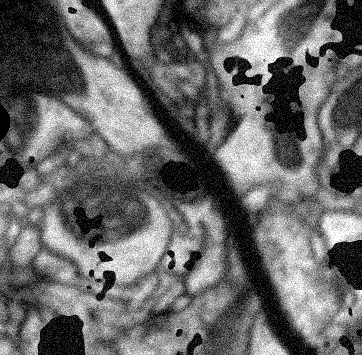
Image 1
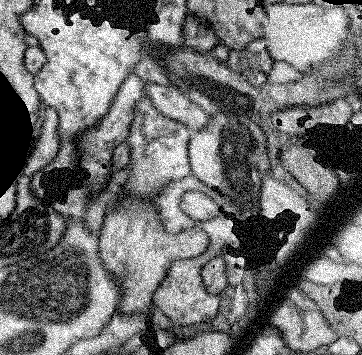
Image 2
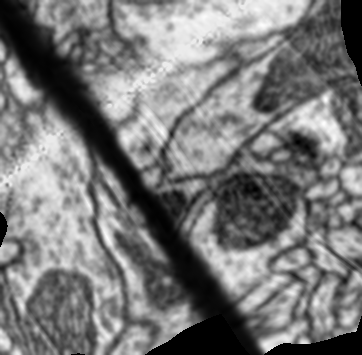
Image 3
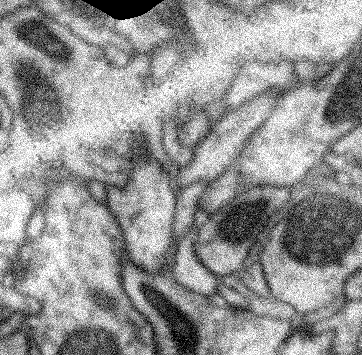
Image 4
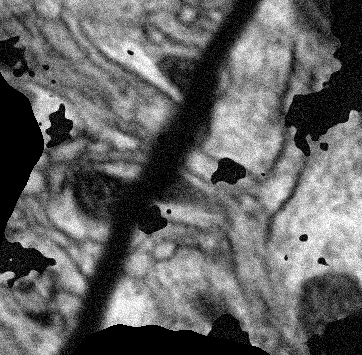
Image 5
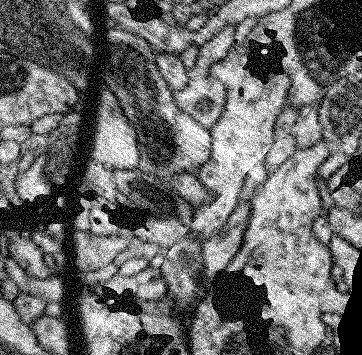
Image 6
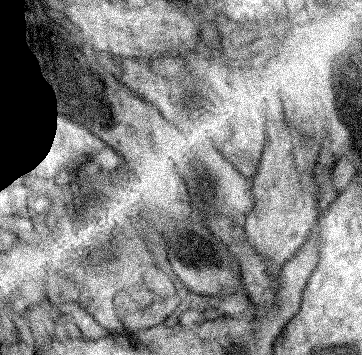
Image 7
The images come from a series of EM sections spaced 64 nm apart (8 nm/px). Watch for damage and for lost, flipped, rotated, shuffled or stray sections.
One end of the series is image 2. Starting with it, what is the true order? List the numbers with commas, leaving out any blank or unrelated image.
2, 5, 6, 7, 3, 4, 1

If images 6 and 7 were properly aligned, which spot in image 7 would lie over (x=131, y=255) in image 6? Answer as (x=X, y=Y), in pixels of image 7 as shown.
(x=190, y=309)

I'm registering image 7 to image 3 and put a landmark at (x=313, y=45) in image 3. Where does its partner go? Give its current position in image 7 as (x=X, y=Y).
(x=72, y=70)

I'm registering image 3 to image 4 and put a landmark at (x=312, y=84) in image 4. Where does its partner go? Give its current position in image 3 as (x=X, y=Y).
(x=243, y=67)

